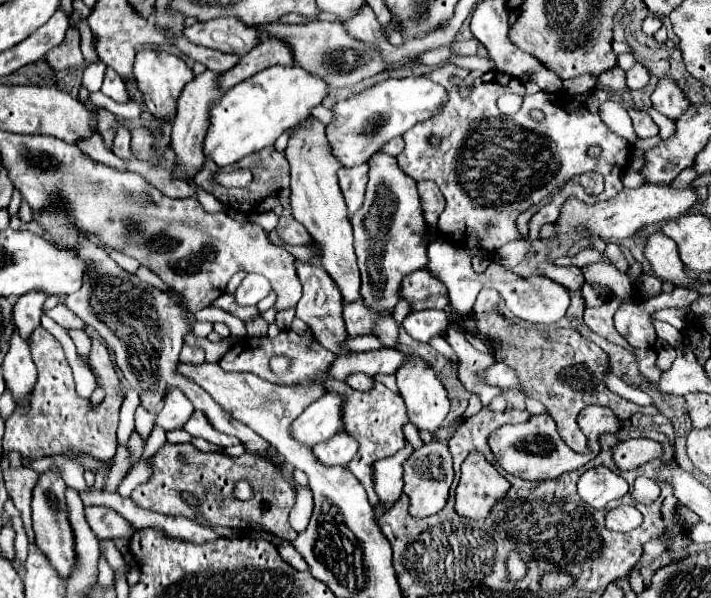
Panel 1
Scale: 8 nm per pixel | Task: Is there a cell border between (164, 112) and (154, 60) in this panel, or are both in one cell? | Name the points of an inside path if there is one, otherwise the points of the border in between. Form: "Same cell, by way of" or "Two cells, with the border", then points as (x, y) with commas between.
Same cell, by way of (158, 86)

